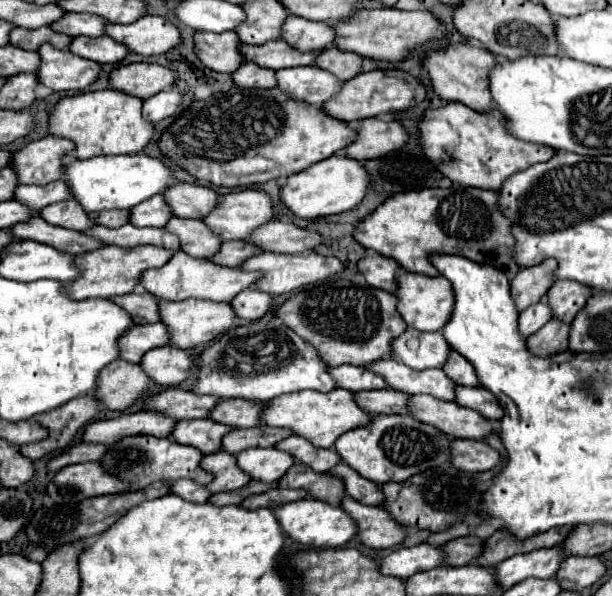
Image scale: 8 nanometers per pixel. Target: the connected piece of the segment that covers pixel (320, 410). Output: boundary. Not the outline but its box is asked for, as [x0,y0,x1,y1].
[261,388,369,448]

